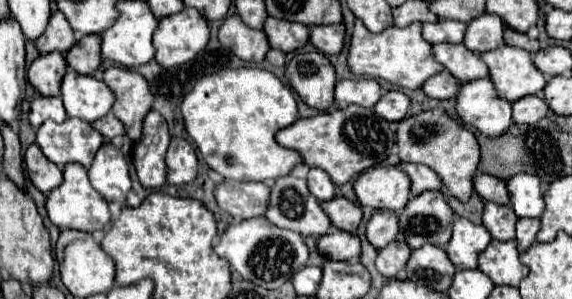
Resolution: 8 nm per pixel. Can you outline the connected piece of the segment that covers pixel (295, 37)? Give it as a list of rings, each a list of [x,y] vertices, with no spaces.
[[[268,16],[264,32],[270,40],[270,46],[282,52],[294,52],[310,40],[310,28],[304,24],[294,24],[288,20],[278,20]]]

